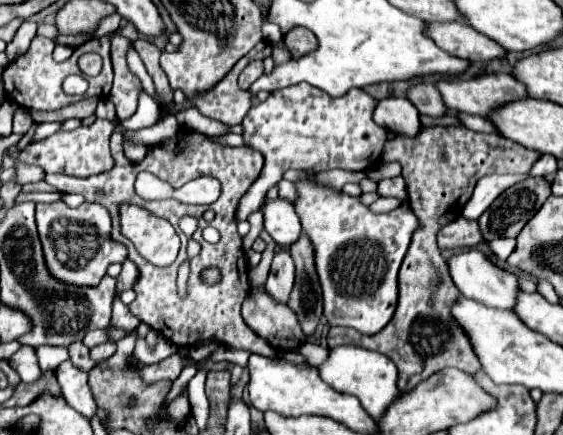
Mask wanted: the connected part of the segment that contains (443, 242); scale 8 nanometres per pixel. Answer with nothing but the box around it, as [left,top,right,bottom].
[437,217,483,249]

